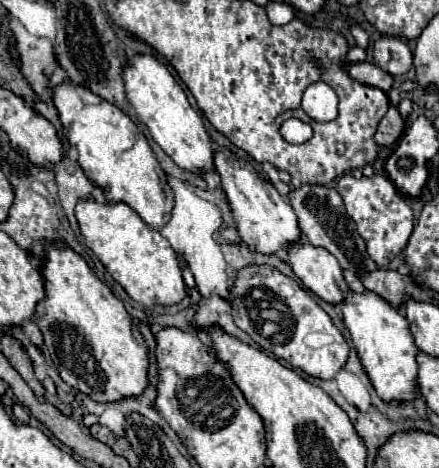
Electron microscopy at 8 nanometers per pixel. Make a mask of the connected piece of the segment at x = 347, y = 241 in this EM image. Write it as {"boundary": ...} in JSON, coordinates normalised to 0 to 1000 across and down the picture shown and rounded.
{"boundary":[[[688,397],[661,415],[661,436],[679,462],[679,483],[683,483],[688,500],[702,509],[702,517],[711,526],[743,530],[756,547],[770,551],[770,560],[784,577],[811,581],[815,594],[829,590],[834,581],[861,577],[861,564],[838,547],[834,521],[829,521],[825,504],[811,496],[806,470],[793,466],[779,423],[770,419],[770,410],[761,402]]]}

